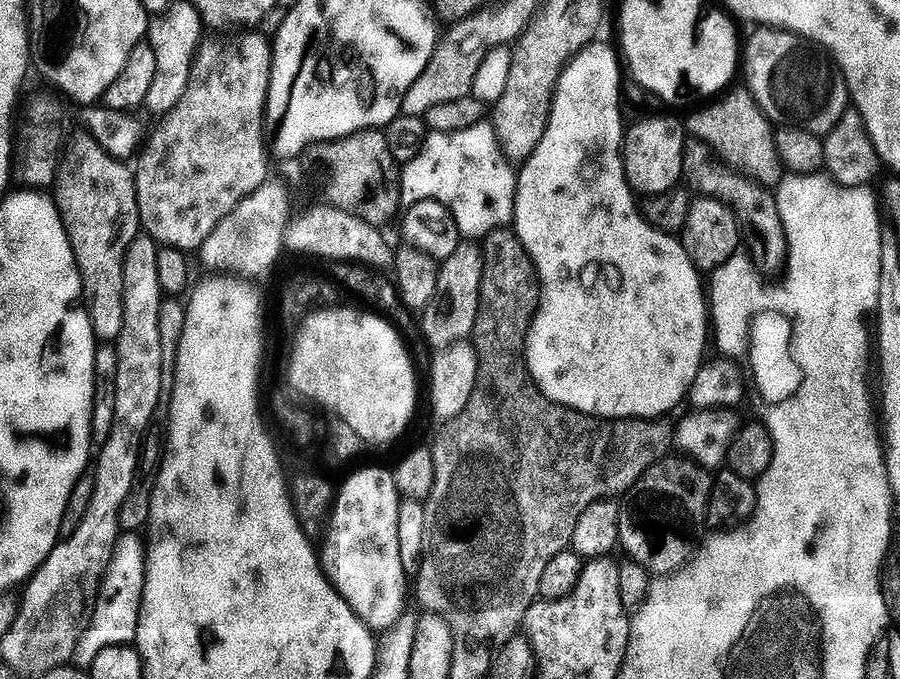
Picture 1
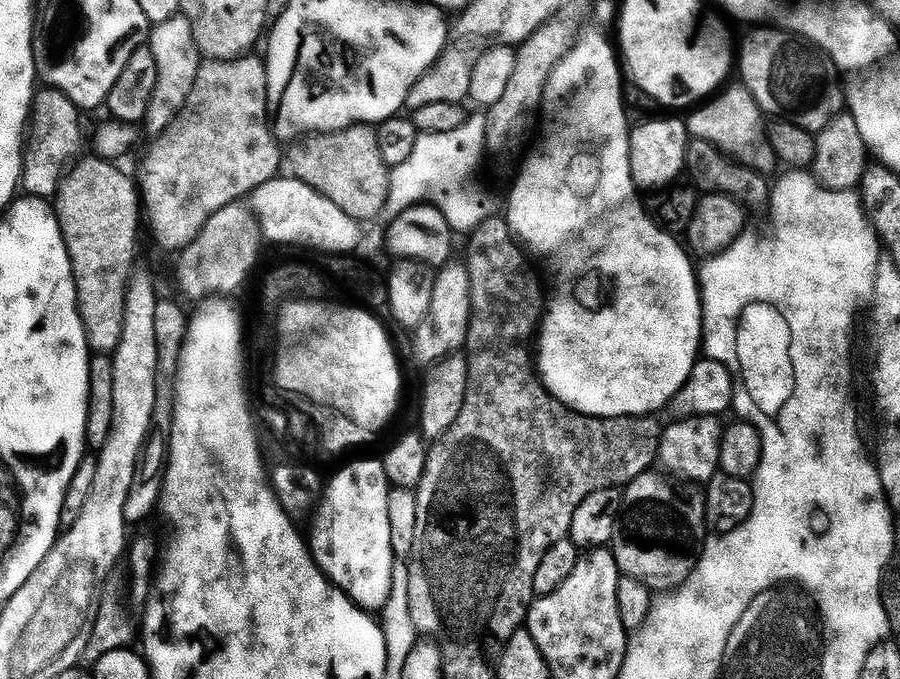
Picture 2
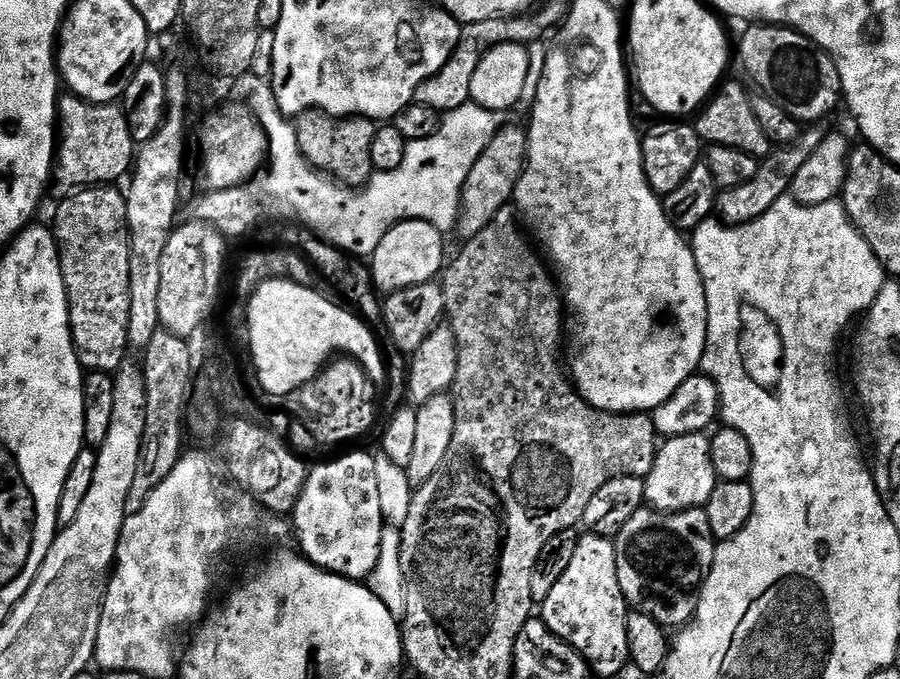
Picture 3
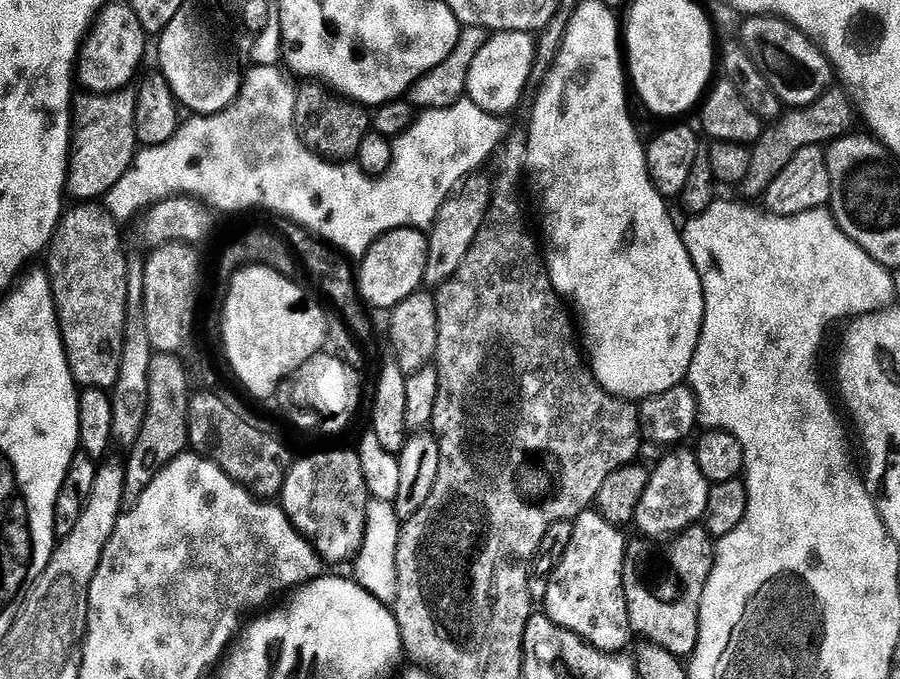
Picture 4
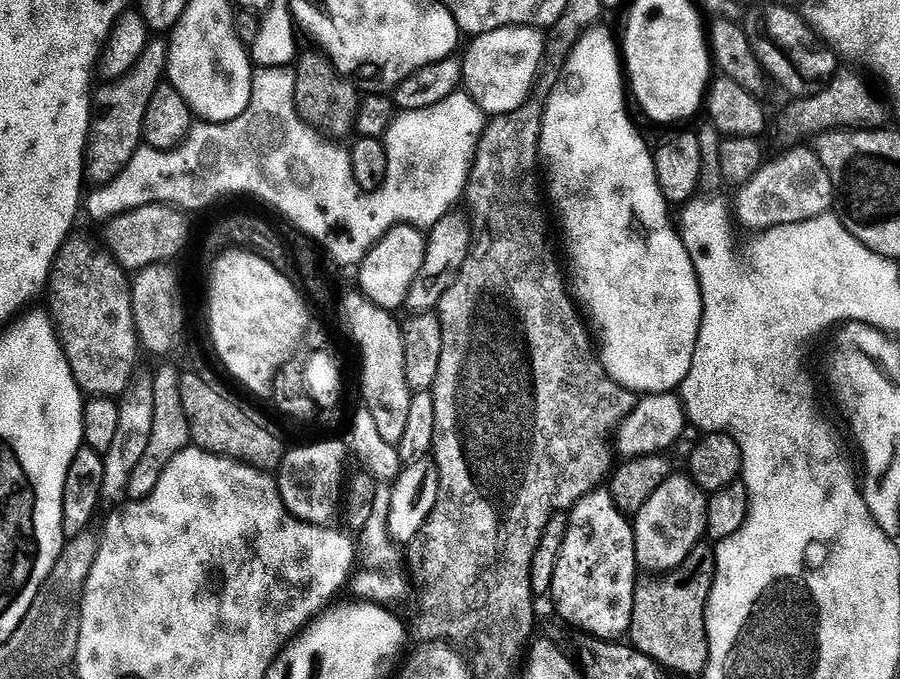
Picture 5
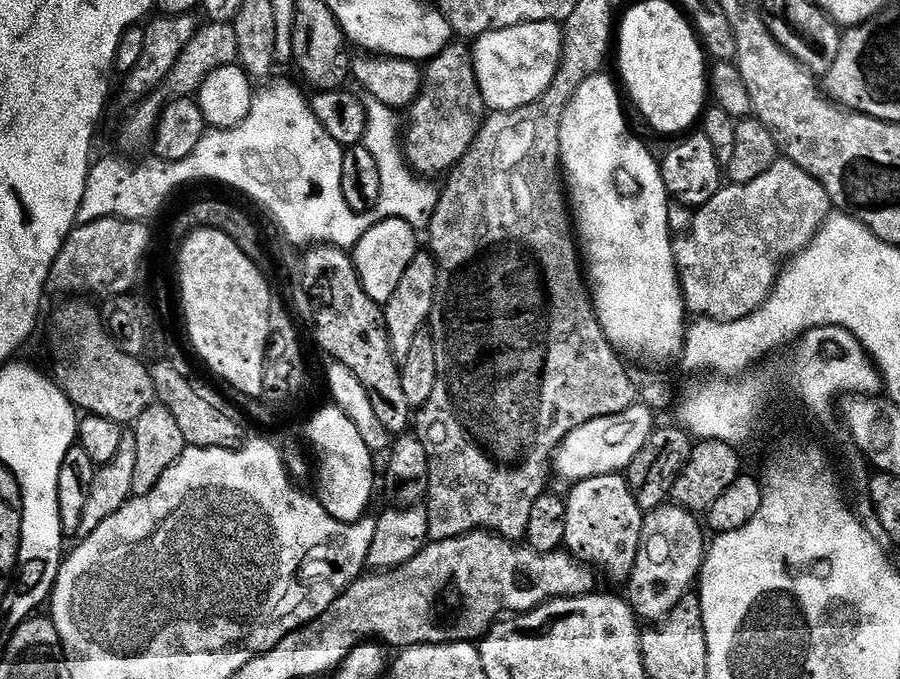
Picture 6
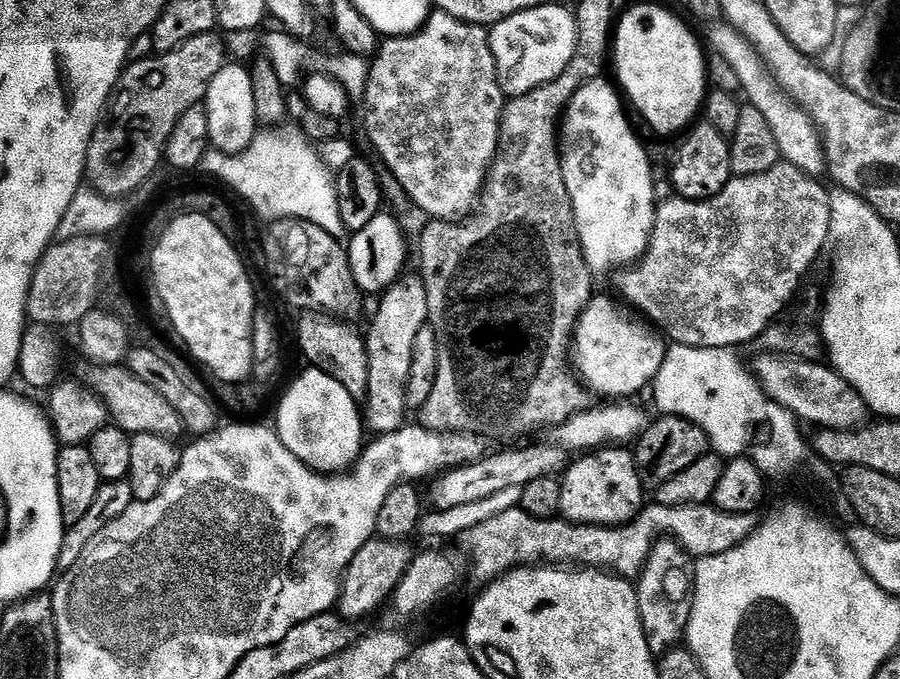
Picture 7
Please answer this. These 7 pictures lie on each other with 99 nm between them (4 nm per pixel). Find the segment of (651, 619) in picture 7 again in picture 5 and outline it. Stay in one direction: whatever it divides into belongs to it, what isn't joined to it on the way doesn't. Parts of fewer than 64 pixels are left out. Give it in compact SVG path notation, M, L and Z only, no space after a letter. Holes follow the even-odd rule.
M684 474L669 476L654 494L650 502L634 514L635 558L641 571L667 574L677 568L689 554L705 539L708 531L706 510L708 496Z

